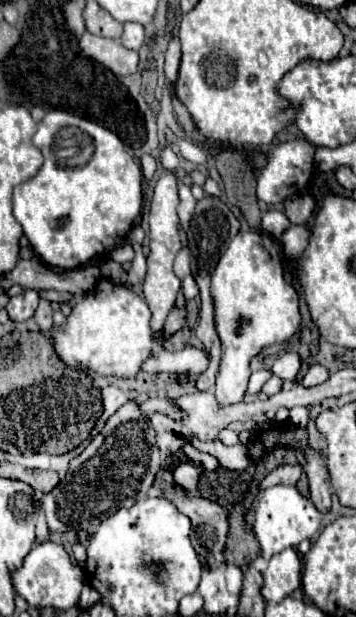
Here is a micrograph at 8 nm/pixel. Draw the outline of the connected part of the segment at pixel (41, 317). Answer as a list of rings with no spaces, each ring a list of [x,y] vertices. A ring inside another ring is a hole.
[[[42,298],[40,304],[38,304],[38,310],[36,310],[36,314],[34,314],[34,320],[38,322],[38,326],[40,326],[42,332],[48,332],[48,330],[52,328],[52,314],[54,314],[52,304]]]

